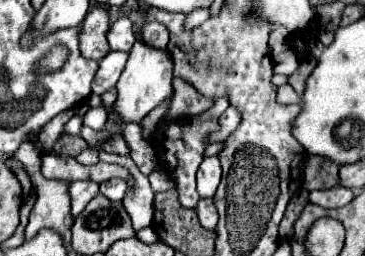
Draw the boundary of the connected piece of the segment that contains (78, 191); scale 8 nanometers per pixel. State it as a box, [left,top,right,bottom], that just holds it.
[69,180,99,216]

